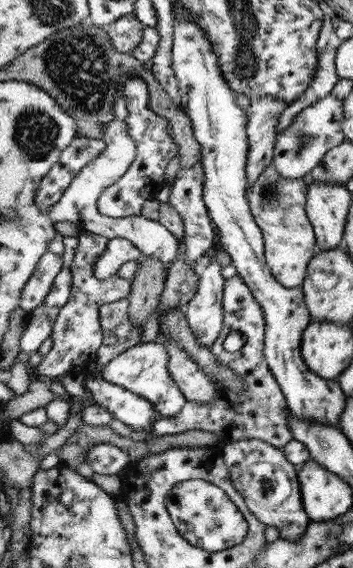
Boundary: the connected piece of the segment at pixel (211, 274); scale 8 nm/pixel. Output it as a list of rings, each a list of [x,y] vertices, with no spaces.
[[[223,255],[211,259],[206,269],[199,271],[198,289],[195,296],[183,306],[190,329],[201,344],[211,347],[220,336],[224,321],[222,296],[224,282],[221,273],[226,260]]]

